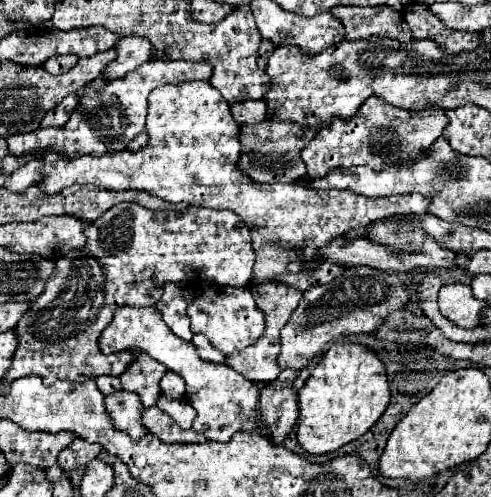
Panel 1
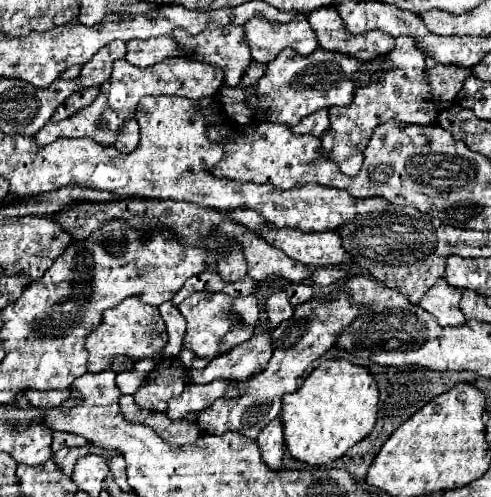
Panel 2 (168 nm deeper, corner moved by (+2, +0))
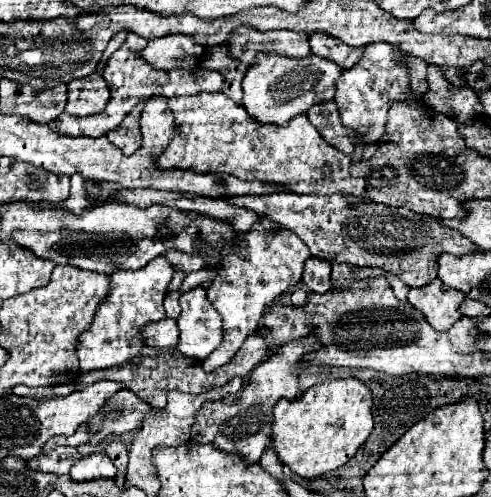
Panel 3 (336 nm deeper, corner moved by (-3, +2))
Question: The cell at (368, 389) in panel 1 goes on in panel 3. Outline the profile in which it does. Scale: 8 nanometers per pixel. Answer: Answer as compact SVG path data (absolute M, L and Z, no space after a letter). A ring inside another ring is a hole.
M347 378L347 380L323 382L321 386L311 386L301 398L291 400L291 402L279 400L277 406L273 408L271 442L273 442L273 450L279 456L281 464L289 466L297 476L301 476L305 480L313 480L313 478L321 478L321 476L337 470L345 462L349 462L357 454L359 446L369 438L371 430L373 430L371 390L355 378Z

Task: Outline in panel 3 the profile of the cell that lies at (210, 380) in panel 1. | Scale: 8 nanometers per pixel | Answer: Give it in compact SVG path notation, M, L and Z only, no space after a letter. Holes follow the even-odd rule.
M161 256L161 258L153 258L145 268L137 272L115 272L111 276L111 284L105 300L101 300L89 330L83 332L77 342L81 372L119 366L131 360L133 356L137 356L145 348L141 330L145 328L147 322L165 318L163 298L169 292L169 282L173 278L173 272L175 272L173 266L167 262L165 256Z

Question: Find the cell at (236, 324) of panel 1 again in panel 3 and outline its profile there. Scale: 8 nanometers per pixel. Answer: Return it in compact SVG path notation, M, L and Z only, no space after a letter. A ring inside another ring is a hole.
M201 286L183 292L179 302L181 316L177 320L177 350L193 360L205 360L205 356L209 356L223 340L221 316L213 310L213 304L207 300L207 292Z

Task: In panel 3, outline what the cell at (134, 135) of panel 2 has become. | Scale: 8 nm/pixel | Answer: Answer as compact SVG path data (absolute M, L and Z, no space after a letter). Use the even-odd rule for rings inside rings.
M145 102L137 104L137 108L121 122L119 128L107 134L107 140L115 144L125 156L133 154L141 146L141 132L139 132L139 108L145 108Z

